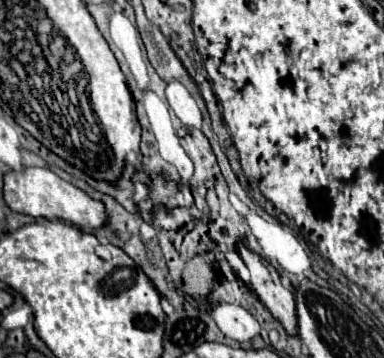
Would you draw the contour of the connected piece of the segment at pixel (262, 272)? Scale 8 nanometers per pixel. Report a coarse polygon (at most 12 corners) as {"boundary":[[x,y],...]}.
{"boundary":[[236,243],[266,309],[296,335],[296,303],[268,259]]}

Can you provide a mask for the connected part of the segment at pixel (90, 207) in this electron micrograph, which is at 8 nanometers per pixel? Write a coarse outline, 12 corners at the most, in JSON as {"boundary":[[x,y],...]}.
{"boundary":[[44,167],[10,171],[16,213],[106,225],[106,205]]}

